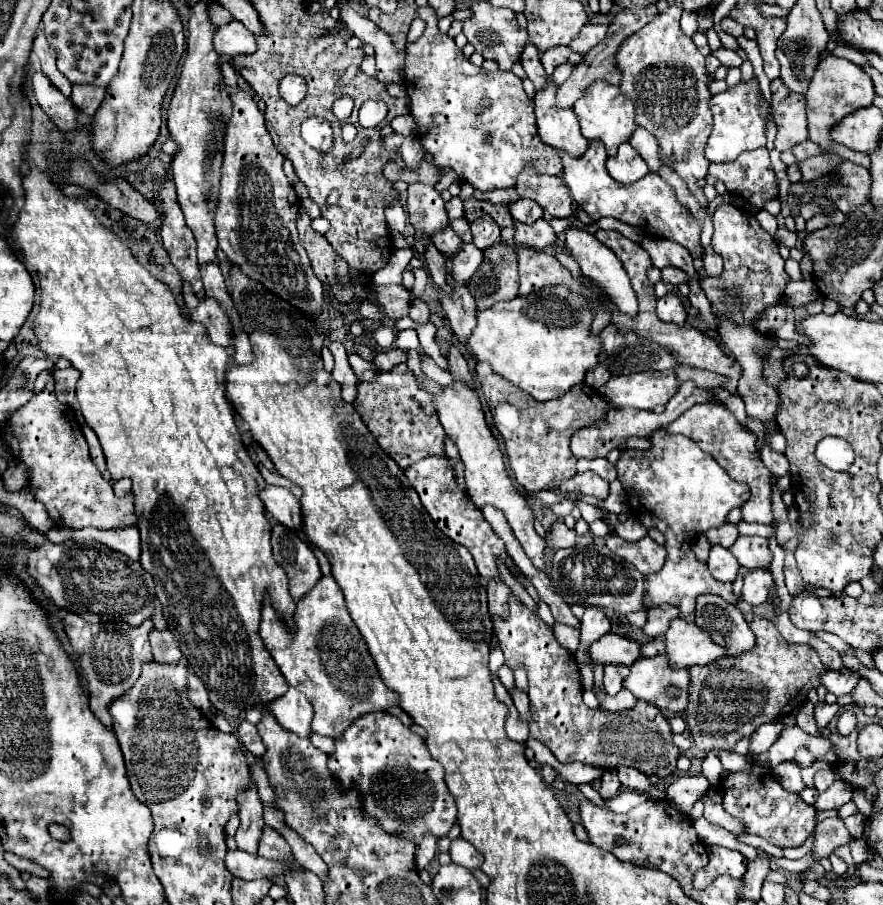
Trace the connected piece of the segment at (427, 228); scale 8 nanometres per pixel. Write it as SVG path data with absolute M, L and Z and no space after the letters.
M410 183L408 185L408 217L416 229L416 249L424 251L422 237L432 237L432 231L448 225L444 199L432 185Z

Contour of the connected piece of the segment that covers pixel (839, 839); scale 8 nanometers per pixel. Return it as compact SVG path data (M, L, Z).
M840 817L824 819L816 825L814 831L814 845L812 845L812 857L814 863L820 863L824 857L828 857L836 847L850 843L850 833L846 831Z

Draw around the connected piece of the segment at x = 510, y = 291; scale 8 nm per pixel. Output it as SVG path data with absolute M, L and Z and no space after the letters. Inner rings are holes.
M498 243L484 251L484 261L468 283L478 309L516 297L518 293L516 249L518 245L508 247L506 243Z

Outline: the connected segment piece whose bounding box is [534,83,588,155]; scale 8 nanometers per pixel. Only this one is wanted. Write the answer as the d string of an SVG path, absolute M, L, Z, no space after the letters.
M548 83L534 95L534 113L538 119L540 139L556 149L564 149L570 155L580 155L586 151L588 139L580 133L578 117L572 109L562 109L556 105L556 85Z

